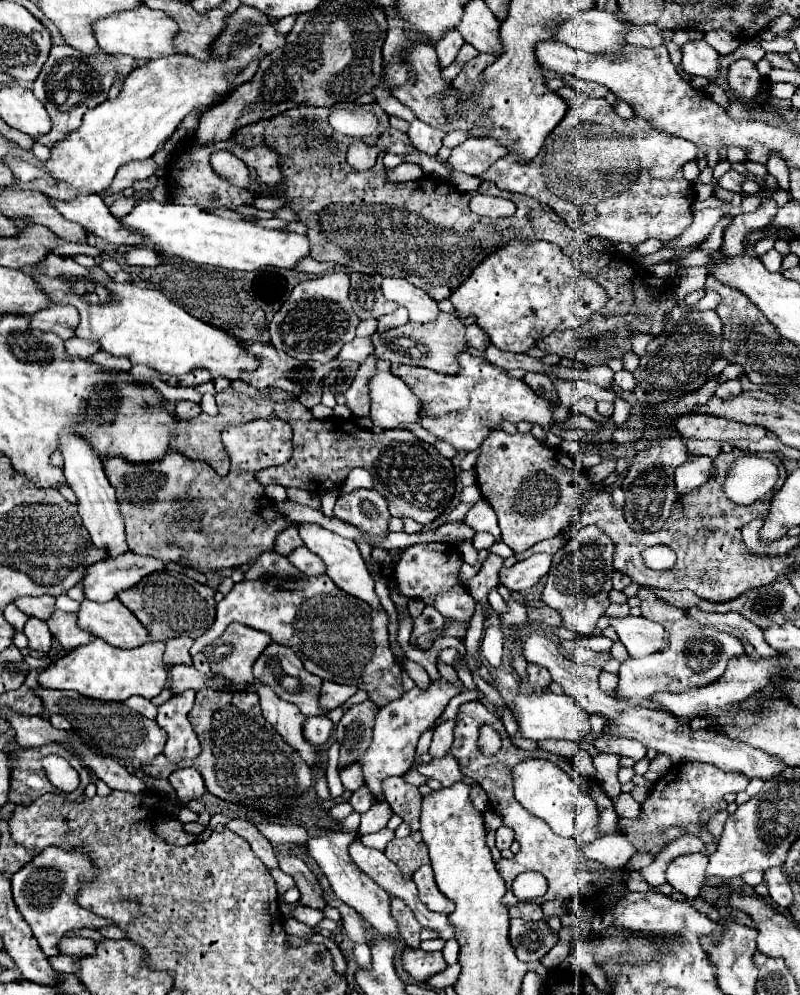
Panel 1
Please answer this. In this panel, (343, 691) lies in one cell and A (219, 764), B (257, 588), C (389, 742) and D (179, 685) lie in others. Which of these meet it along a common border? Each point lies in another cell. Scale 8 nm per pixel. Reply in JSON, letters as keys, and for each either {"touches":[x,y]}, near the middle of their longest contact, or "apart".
{"A":"apart","B":{"touches":[341,683]},"C":"apart","D":"apart"}

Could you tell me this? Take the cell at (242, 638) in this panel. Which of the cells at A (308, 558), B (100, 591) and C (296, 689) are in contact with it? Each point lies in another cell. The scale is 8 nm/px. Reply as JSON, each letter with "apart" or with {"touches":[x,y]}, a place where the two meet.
{"A":"apart","B":"apart","C":{"touches":[257,659]}}

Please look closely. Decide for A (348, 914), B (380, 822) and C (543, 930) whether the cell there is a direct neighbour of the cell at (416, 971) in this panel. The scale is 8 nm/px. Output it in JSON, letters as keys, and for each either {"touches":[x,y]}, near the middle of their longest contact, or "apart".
{"A":"apart","B":"apart","C":"apart"}

